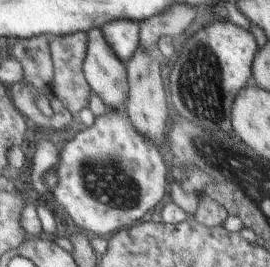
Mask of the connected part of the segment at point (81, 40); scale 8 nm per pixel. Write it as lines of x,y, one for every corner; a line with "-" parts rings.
85,31
55,36
50,43
55,68
53,93
75,119
83,109
89,107
93,93
84,70
88,45
88,32

